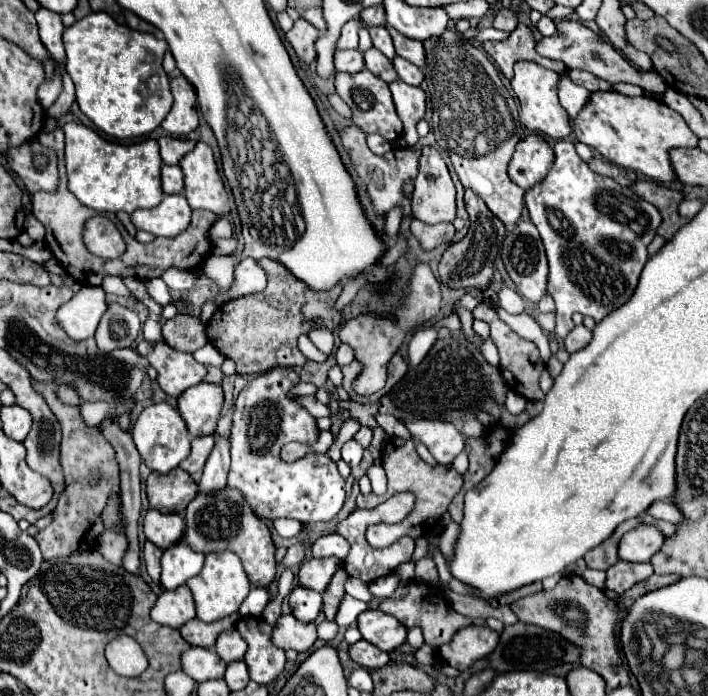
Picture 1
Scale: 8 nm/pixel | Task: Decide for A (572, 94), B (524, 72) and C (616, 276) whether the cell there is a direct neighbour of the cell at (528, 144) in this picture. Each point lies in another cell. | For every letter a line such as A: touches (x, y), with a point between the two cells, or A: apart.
A: apart
B: touches (536, 133)
C: touches (547, 173)

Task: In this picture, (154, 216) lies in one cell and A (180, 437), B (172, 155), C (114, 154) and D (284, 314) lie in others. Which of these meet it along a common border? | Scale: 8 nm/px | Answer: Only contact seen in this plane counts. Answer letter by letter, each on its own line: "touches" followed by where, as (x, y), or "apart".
A: apart
B: apart
C: touches (147, 208)
D: apart

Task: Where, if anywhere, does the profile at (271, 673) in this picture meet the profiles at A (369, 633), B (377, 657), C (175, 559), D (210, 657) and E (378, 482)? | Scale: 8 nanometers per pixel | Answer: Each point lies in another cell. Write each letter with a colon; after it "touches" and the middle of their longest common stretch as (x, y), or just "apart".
A: apart
B: apart
C: apart
D: apart
E: apart

